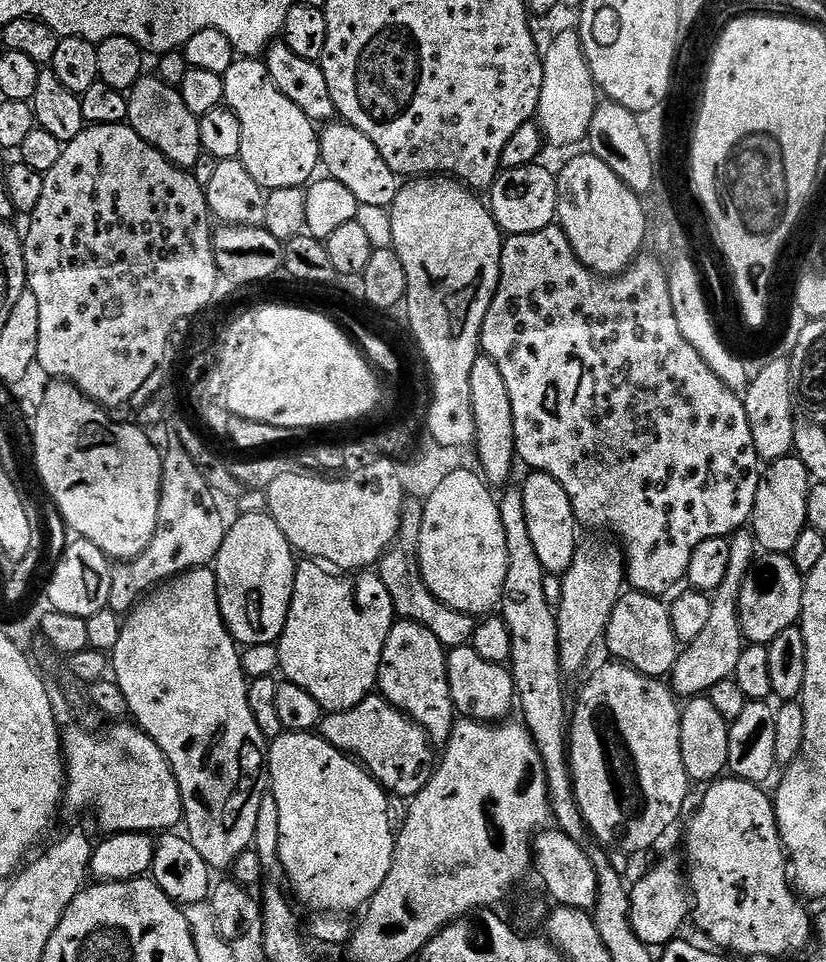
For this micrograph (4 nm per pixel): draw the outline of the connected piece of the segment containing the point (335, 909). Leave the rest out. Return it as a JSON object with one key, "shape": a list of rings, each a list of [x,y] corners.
{"shape":[[[285,732],[267,745],[266,759],[270,795],[278,802],[282,822],[278,854],[287,883],[292,883],[291,895],[316,914],[359,913],[378,894],[378,886],[386,882],[394,862],[396,832],[388,817],[389,793],[351,755],[339,752],[312,732]]]}

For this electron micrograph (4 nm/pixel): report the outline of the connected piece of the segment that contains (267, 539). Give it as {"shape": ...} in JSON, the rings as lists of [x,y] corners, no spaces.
{"shape":[[[267,511],[245,512],[237,515],[237,520],[227,525],[224,541],[214,561],[216,585],[218,586],[218,606],[222,610],[224,625],[237,645],[276,644],[286,626],[290,602],[294,594],[294,578],[298,563],[297,553],[292,544],[278,530],[278,522]]]}

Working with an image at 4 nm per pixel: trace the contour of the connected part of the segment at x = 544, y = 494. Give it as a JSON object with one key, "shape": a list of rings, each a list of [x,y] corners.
{"shape":[[[529,471],[522,485],[522,501],[527,529],[534,551],[538,554],[538,562],[542,562],[547,575],[563,577],[574,562],[578,547],[578,525],[574,506],[570,506],[570,494],[566,494],[566,490],[562,490],[562,486],[558,486],[550,474]]]}

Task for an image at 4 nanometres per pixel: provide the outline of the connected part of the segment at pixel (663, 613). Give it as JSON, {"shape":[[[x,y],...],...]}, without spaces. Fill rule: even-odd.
{"shape":[[[625,591],[610,614],[608,628],[604,631],[603,643],[613,652],[615,659],[621,664],[629,664],[637,668],[643,676],[664,678],[669,675],[678,655],[678,641],[672,630],[669,605],[659,596],[648,596],[645,592]]]}

